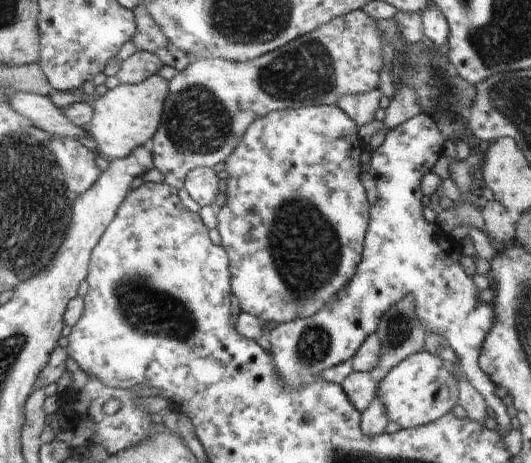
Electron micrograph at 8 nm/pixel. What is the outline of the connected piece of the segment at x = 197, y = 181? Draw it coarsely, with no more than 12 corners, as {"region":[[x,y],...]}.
{"region":[[195,168],[183,188],[201,207],[220,193],[213,168]]}

